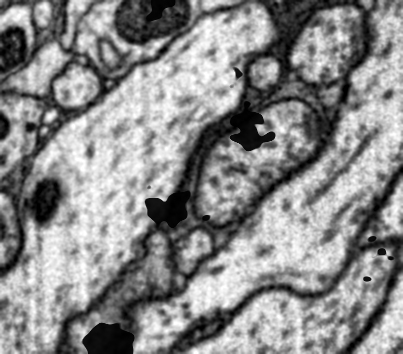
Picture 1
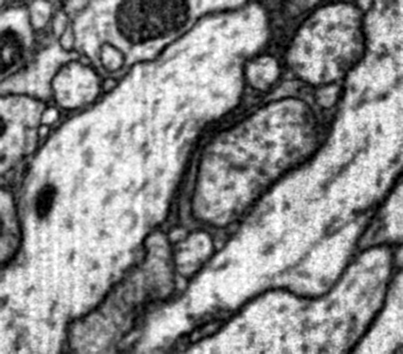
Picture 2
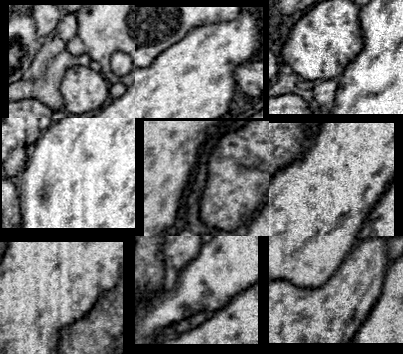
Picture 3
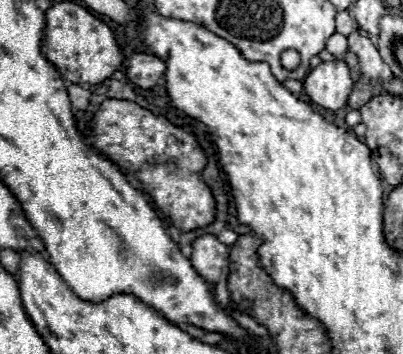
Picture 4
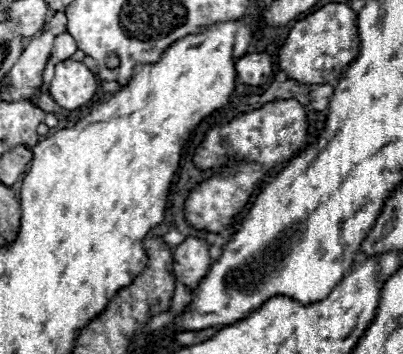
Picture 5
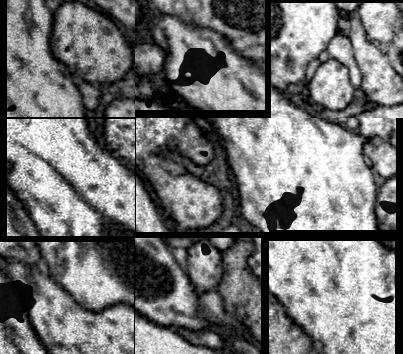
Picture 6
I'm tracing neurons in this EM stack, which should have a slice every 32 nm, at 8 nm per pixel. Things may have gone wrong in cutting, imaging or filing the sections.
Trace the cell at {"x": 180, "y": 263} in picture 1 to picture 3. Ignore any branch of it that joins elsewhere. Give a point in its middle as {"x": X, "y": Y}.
{"x": 180, "y": 246}

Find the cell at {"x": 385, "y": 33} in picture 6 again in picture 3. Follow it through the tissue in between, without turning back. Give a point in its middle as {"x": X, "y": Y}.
{"x": 48, "y": 16}

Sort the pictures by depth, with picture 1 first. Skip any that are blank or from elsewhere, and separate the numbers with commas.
1, 2, 3, 4, 5, 6

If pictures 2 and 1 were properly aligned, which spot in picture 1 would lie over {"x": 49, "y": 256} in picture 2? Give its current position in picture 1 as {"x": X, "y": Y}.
{"x": 49, "y": 256}

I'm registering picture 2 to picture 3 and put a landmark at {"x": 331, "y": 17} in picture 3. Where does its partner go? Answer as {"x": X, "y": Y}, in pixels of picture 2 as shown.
{"x": 331, "y": 21}

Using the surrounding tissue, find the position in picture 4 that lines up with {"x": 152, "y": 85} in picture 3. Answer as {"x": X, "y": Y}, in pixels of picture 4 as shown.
{"x": 243, "y": 78}

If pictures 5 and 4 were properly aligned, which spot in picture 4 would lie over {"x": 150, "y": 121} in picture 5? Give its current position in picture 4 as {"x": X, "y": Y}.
{"x": 252, "y": 121}

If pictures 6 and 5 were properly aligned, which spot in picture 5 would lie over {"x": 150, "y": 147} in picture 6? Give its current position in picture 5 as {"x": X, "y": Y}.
{"x": 253, "y": 152}

